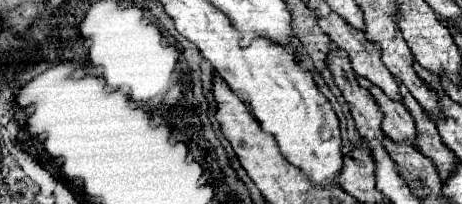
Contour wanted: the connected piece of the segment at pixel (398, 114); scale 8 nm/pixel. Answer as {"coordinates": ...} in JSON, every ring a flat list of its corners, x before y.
{"coordinates":[[357,77,357,81,359,81,361,87,369,89,369,93,377,101,377,105,383,109,383,113,385,113,385,119,383,119,383,131,385,131,385,135,391,141,395,141,395,143,409,141,411,145,417,147,415,121,409,115,409,111,405,109,405,105,389,99,377,85,371,85,371,81,367,81,365,77]]}

